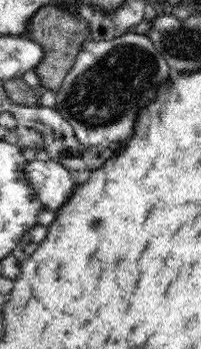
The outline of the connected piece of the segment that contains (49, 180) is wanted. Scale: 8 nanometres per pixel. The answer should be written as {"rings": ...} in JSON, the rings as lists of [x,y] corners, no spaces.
{"rings":[[[55,161],[28,162],[25,174],[45,209],[60,210],[75,190],[69,170]]]}

